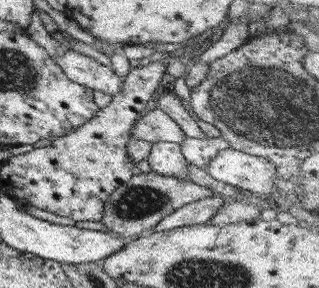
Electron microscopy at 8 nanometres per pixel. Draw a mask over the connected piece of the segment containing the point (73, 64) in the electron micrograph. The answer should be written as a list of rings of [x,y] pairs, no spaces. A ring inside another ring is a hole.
[[[62,49],[60,56],[52,60],[76,84],[92,90],[100,90],[109,95],[118,94],[121,91],[123,79],[118,77],[112,68],[99,64],[88,56]]]

